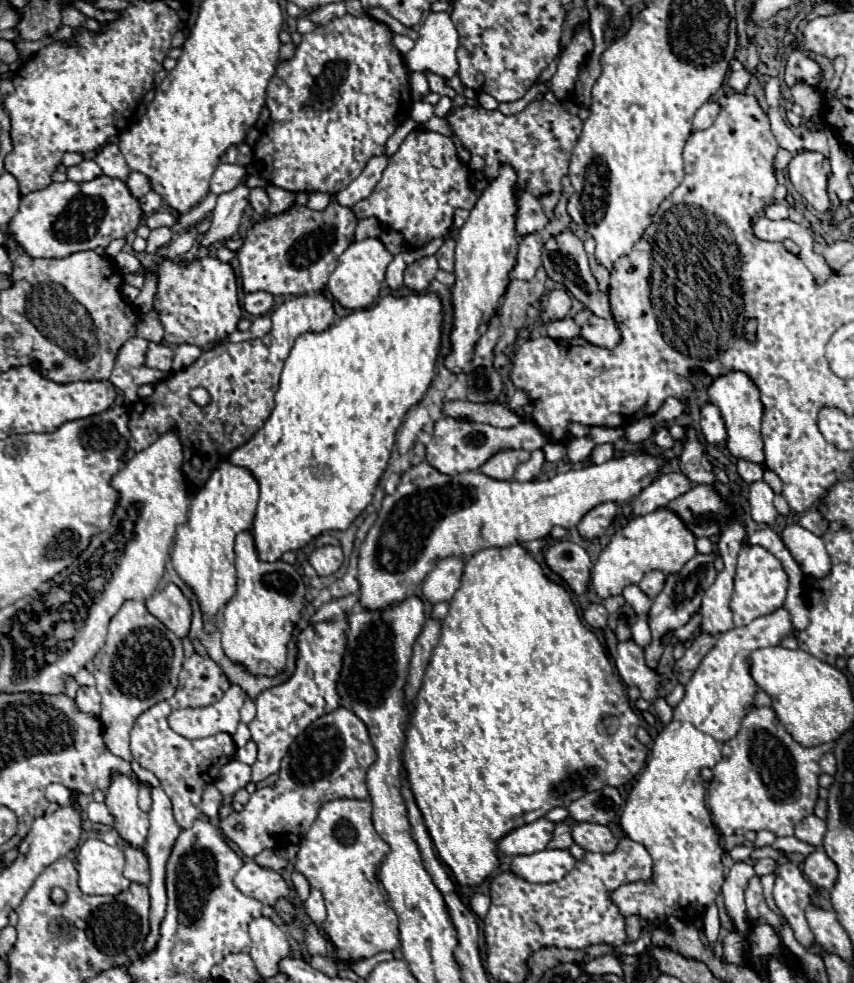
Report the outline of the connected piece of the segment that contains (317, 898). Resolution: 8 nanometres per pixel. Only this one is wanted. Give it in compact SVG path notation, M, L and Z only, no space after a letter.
M311 889L311 895L309 895L309 899L305 901L305 911L307 911L307 915L315 921L315 925L319 925L321 935L327 939L327 933L321 929L321 923L325 921L325 905L323 905L321 893L319 893L317 889Z

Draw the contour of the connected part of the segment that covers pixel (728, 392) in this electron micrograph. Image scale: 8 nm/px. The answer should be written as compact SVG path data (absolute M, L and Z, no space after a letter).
M729 371L721 377L715 377L713 383L707 387L707 395L723 413L727 427L727 447L731 455L753 463L763 463L763 439L761 439L763 405L761 405L759 389L753 385L749 375L741 371Z

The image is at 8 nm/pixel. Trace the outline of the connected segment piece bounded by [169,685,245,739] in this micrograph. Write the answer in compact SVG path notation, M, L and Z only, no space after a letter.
M231 685L221 701L207 707L177 709L169 715L169 725L175 733L187 739L201 739L215 733L235 733L239 725L239 709L245 695L237 685Z

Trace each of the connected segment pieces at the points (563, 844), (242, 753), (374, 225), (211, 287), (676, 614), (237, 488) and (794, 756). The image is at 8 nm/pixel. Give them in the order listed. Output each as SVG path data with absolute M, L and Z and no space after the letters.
M557 823L555 825L555 831L553 831L553 837L547 845L547 849L567 849L569 845L573 845L573 839L571 839L571 827L567 823Z
M247 741L245 747L239 747L237 759L243 761L243 763L247 763L247 765L253 765L255 759L257 759L257 745L253 741Z
M369 217L369 219L361 219L355 231L355 239L363 241L367 237L379 237L381 235L381 223L377 221L377 217Z
M217 257L173 261L161 259L157 263L157 293L153 309L165 329L165 341L169 345L191 343L201 349L213 349L217 341L225 339L237 329L241 319L241 307L237 299L237 279L229 263Z
M715 553L711 555L695 555L687 567L683 567L683 571L679 575L669 575L667 581L665 581L665 587L663 591L655 597L651 609L649 609L649 627L651 627L651 643L645 647L645 659L647 659L647 665L651 669L657 667L659 659L661 659L661 653L663 653L663 637L669 633L669 631L675 631L683 625L689 623L689 619L697 613L699 605L701 605L701 597L703 593L709 589L709 585L715 581L711 579L713 575L717 575L717 571L713 569L713 559L715 559Z
M221 461L221 465L213 469L203 489L191 497L187 523L177 527L175 547L171 553L173 569L195 591L203 611L205 631L217 629L215 627L217 615L235 593L237 585L233 565L235 535L241 531L249 531L253 527L257 499L259 485L257 479L249 473L249 469L237 467L231 461Z
M753 707L741 721L741 729L733 739L723 745L723 757L713 767L713 779L709 783L709 809L713 823L723 835L745 835L747 831L771 831L777 837L793 835L795 825L813 813L819 791L819 759L835 747L835 741L817 747L803 747L785 731L777 721L771 707Z

